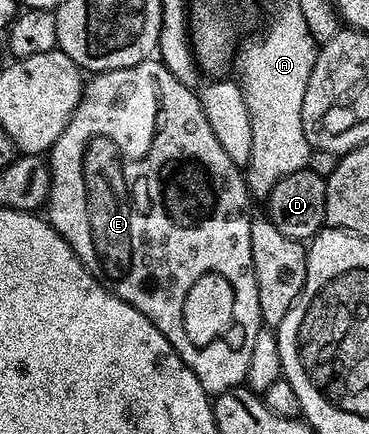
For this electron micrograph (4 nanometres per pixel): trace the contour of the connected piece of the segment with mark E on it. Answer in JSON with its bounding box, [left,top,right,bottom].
[65,59,261,395]

